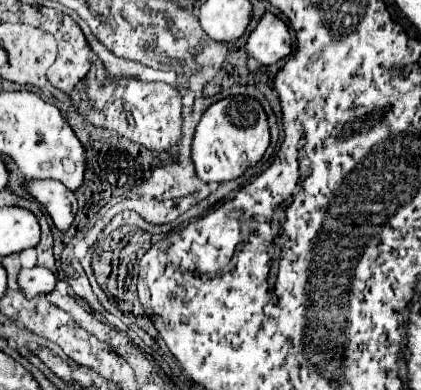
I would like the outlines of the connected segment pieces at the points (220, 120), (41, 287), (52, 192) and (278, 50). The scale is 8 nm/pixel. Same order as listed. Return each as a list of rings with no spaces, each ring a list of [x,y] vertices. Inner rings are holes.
[[[229,96],[203,114],[193,138],[193,162],[203,182],[227,182],[255,166],[269,148],[269,124],[263,106],[251,96]]]
[[[35,266],[35,268],[21,268],[19,276],[17,276],[17,284],[21,288],[21,292],[25,294],[25,298],[35,298],[39,294],[49,294],[55,288],[55,276],[51,270],[43,268],[43,266]]]
[[[25,180],[23,182],[25,192],[29,192],[31,198],[35,198],[39,204],[45,206],[51,220],[59,230],[67,230],[75,218],[77,212],[77,198],[67,186],[55,180]]]
[[[265,12],[247,40],[247,54],[259,60],[259,64],[269,66],[289,56],[291,50],[293,44],[287,24],[279,16]]]

